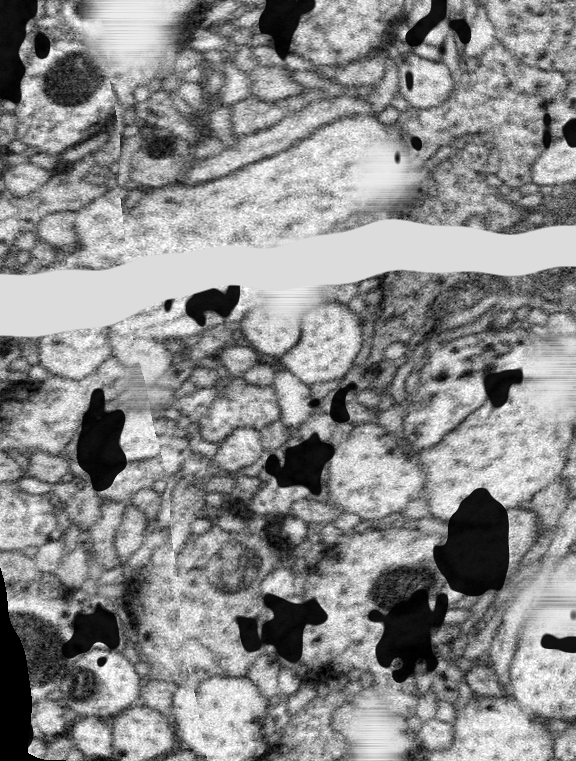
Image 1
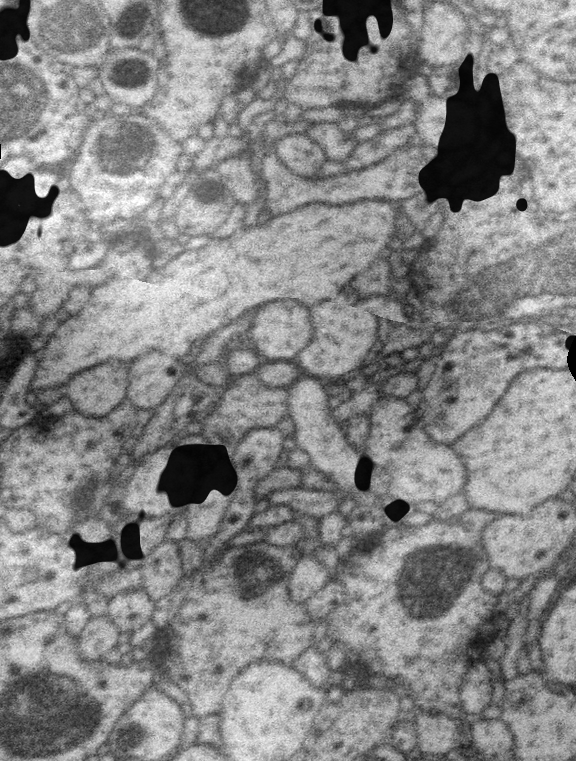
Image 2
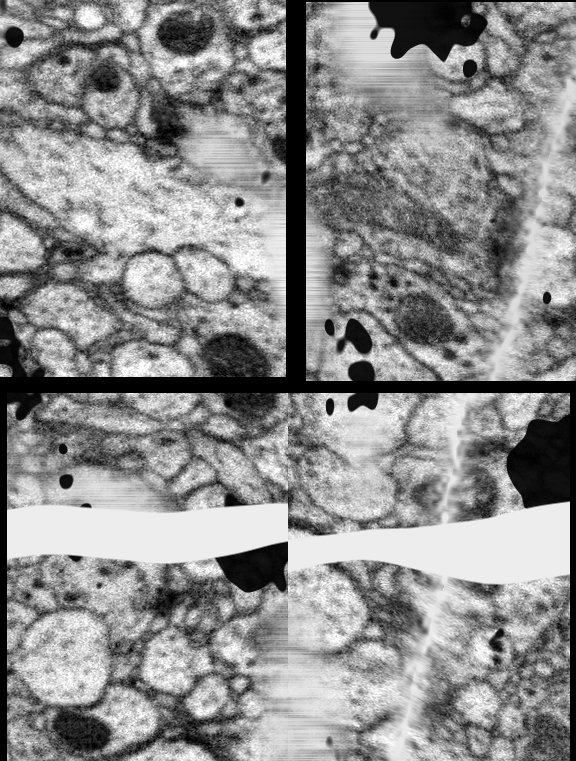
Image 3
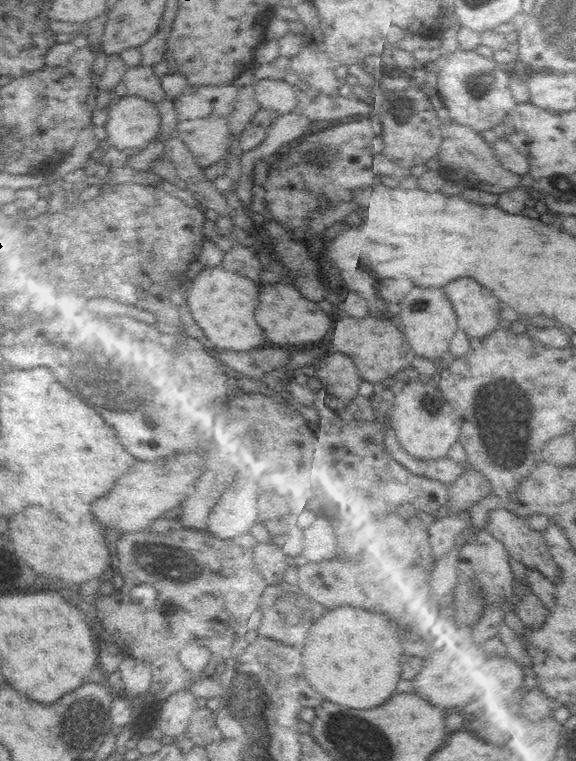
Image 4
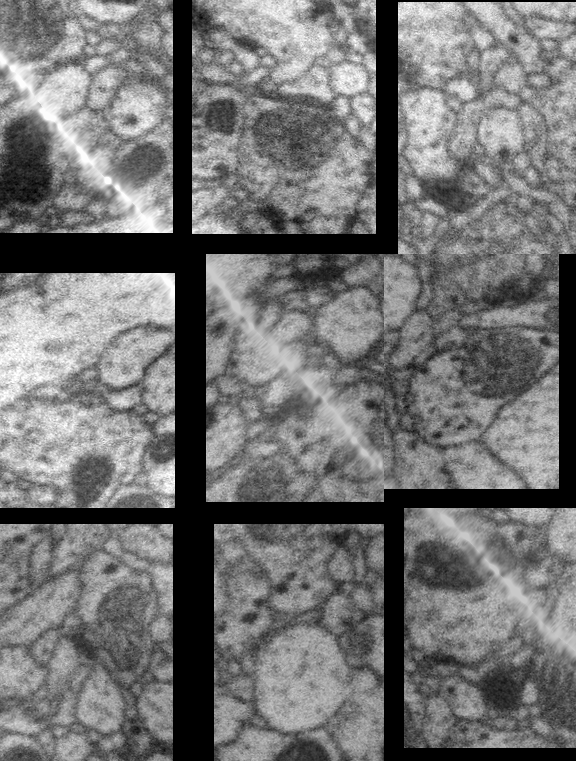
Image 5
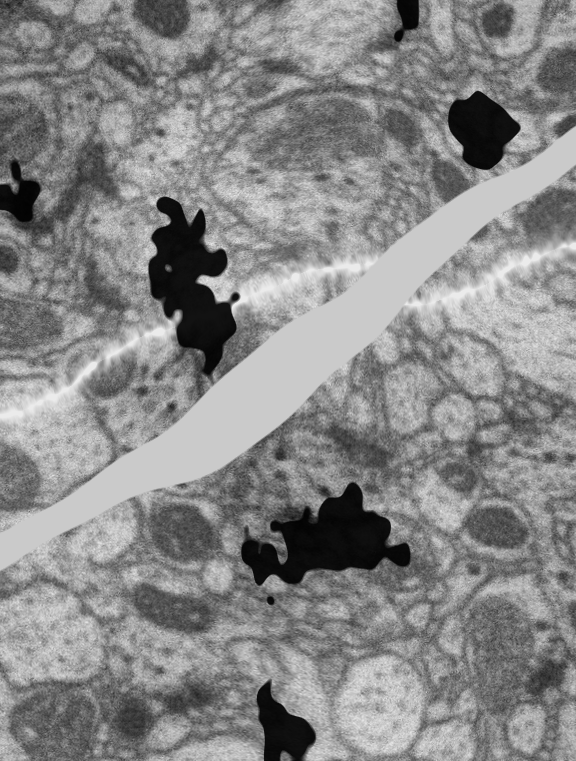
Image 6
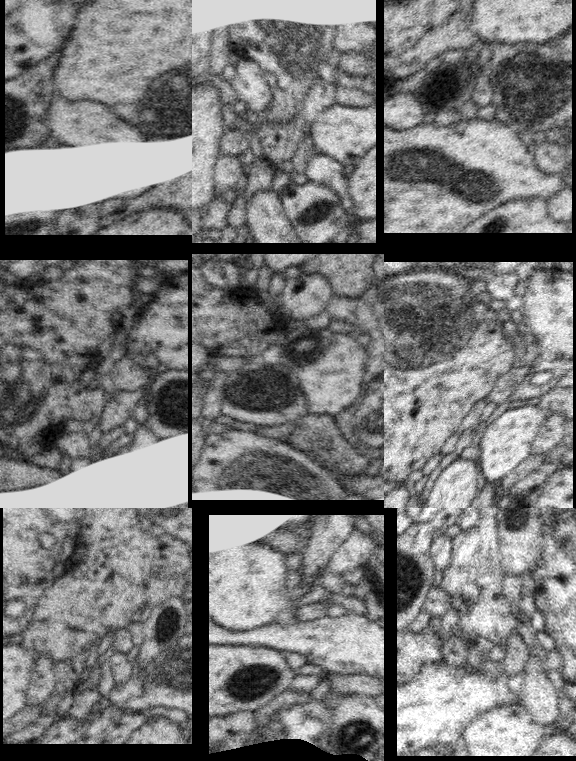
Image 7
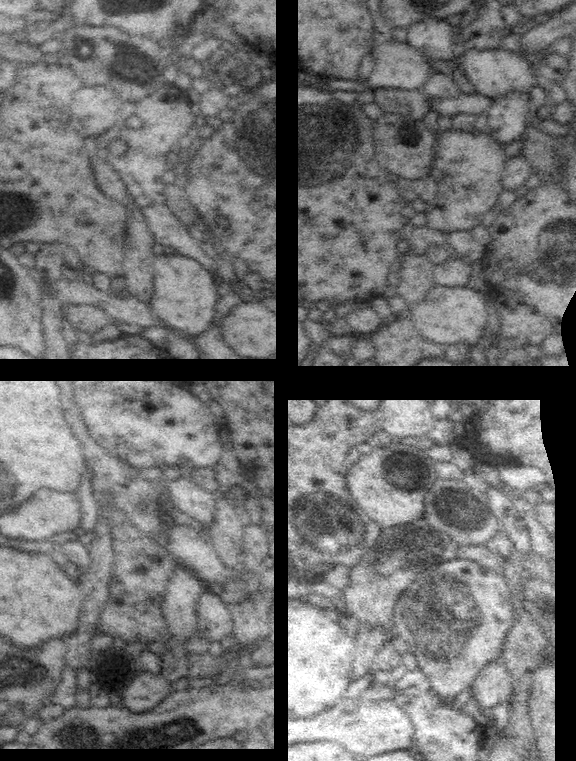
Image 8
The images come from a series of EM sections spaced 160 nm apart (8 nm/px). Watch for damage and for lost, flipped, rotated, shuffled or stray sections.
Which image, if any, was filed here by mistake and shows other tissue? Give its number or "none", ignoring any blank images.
none

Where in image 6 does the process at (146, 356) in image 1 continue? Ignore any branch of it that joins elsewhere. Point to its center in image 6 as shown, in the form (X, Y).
(457, 420)

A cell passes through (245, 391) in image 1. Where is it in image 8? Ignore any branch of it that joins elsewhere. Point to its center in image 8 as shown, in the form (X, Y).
(399, 349)

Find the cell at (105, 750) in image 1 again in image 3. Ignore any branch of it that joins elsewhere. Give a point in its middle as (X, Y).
(211, 693)

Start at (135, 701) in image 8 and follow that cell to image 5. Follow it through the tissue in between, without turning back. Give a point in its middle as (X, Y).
(467, 702)

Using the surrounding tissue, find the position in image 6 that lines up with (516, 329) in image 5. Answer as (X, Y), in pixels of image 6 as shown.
(83, 338)

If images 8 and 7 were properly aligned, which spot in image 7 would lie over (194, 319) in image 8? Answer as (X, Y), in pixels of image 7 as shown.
(502, 465)

